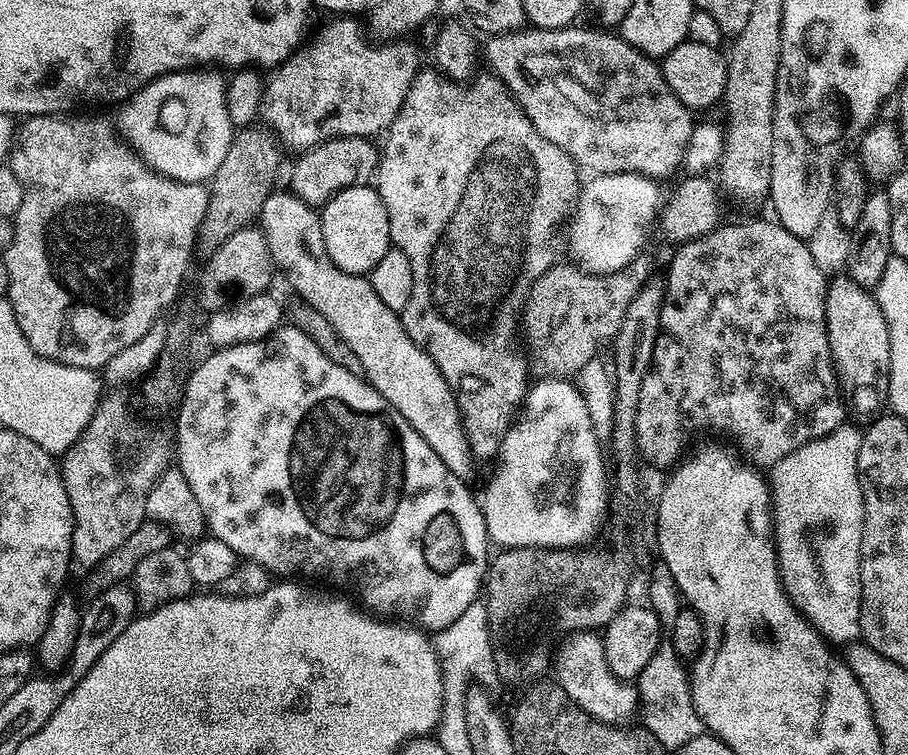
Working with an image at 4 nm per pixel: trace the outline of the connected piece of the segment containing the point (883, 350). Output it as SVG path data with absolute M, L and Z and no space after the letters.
M848 274L831 277L826 298L826 330L832 365L836 367L847 411L851 415L853 412L856 416L875 417L885 407L890 378L890 334L875 295Z

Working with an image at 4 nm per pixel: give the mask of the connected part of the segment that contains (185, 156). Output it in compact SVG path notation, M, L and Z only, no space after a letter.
M216 70L167 72L119 105L120 117L114 120L118 136L160 176L187 184L211 181L234 135L226 114L227 89L225 77Z

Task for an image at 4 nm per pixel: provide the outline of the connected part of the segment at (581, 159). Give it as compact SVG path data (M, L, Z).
M525 26L518 32L506 32L506 40L510 40L510 76L505 80L510 80L510 91L512 96L520 104L520 108L528 115L530 122L554 146L559 148L571 158L585 173L599 174L601 172L637 172L639 176L651 176L661 178L668 176L677 167L683 165L684 152L688 149L690 134L694 127L693 113L680 101L666 86L661 65L655 59L644 56L634 46L630 46L624 41L624 37L612 30L600 30L595 32L592 28L576 28L569 26L566 28L538 28L535 26Z

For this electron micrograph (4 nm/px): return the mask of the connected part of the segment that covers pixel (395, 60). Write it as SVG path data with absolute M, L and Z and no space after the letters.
M355 19L329 20L332 21L312 42L310 40L303 50L297 51L267 77L264 86L259 119L265 120L263 123L271 129L285 149L293 148L293 153L296 154L308 152L314 146L339 136L372 138L375 137L375 132L383 133L394 122L418 71L417 49L411 43L386 42L382 48L374 48L364 41L359 26L352 21Z

